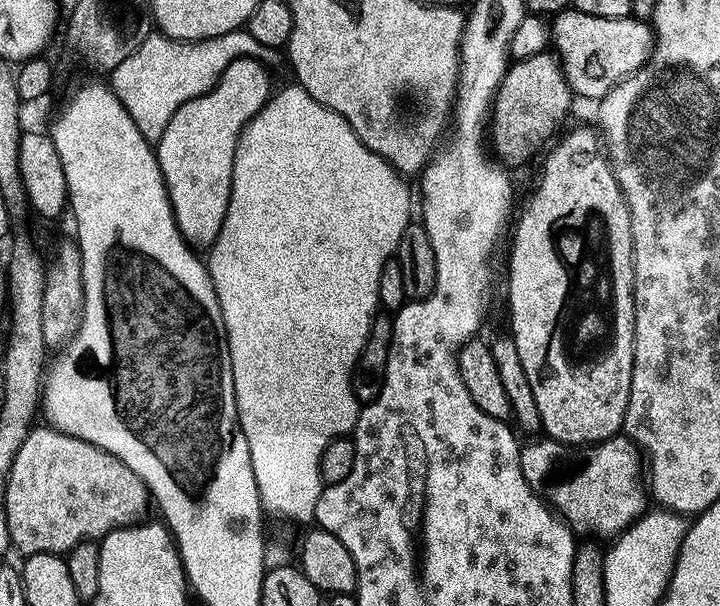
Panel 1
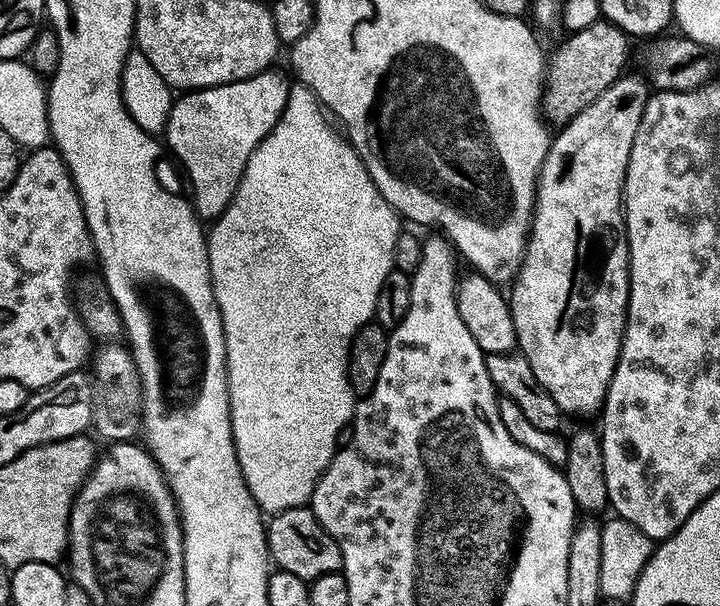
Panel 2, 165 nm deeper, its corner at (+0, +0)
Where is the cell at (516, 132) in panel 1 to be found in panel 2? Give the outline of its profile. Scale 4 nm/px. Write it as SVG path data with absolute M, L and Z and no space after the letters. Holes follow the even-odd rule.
M603 18L596 20L593 26L586 26L585 30L571 33L566 39L549 59L541 100L545 117L557 124L568 123L623 75L630 44L630 38L620 28ZM562 99L564 104L556 104Z

